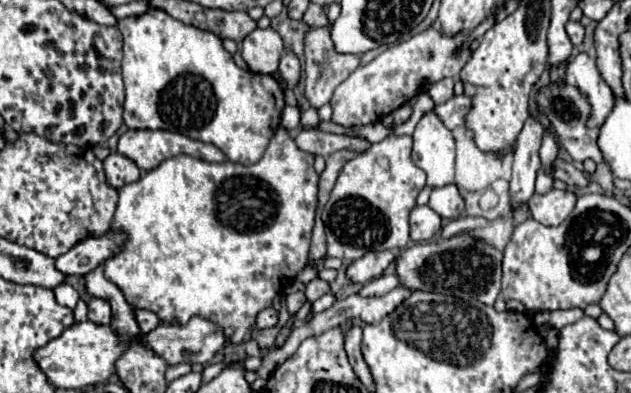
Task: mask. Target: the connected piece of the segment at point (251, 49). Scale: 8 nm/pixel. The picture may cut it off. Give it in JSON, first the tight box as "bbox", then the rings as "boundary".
{"bbox":[242,27,284,75],"boundary":[[[272,27],[254,29],[242,41],[242,57],[254,73],[270,75],[278,71],[278,61],[282,53],[284,53],[282,39]]]}

